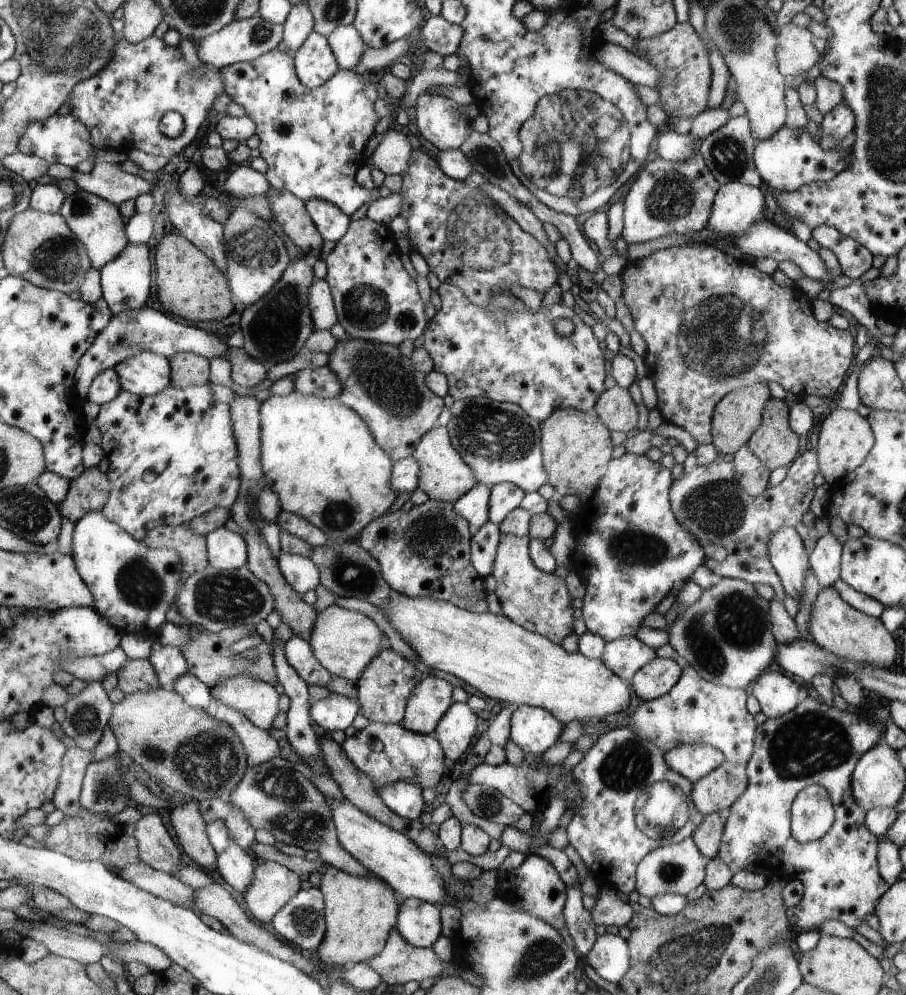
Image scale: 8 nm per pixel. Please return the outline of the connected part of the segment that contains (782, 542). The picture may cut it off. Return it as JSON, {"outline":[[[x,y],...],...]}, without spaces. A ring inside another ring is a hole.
{"outline":[[[784,527],[770,535],[769,559],[788,597],[800,602],[808,574],[809,555],[804,541],[794,527]]]}

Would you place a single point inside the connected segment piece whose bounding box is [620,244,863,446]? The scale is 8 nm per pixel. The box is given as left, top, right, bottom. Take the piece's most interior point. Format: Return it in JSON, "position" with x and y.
{"position":[711,326]}

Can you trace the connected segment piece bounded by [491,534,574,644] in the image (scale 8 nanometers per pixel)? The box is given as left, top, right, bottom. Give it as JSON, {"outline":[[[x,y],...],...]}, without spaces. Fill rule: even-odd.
{"outline":[[[513,534],[502,535],[491,574],[497,582],[495,594],[501,602],[501,614],[512,619],[512,622],[560,644],[565,636],[574,632],[574,610],[570,606],[573,598],[570,598],[564,580],[554,574],[546,574],[532,562],[530,538]]]}

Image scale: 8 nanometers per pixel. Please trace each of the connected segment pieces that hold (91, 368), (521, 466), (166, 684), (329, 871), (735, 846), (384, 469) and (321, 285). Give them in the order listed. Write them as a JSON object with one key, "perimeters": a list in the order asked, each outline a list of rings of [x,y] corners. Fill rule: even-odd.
{"perimeters":[[[[143,306],[141,309],[124,311],[112,315],[107,328],[99,332],[94,344],[80,360],[79,368],[75,373],[73,390],[76,390],[77,396],[80,396],[82,401],[86,400],[88,391],[91,388],[91,382],[100,373],[119,365],[120,362],[126,361],[127,358],[135,357],[143,351],[164,355],[169,359],[181,352],[191,352],[211,359],[212,356],[225,358],[224,350],[226,350],[226,344],[220,338],[216,338],[214,333],[198,330],[198,328],[194,328],[194,325],[184,326],[184,324],[178,324],[172,318],[164,316],[164,312],[158,312],[154,308]]],[[[488,397],[465,398],[455,400],[450,407],[451,419],[447,429],[451,433],[451,442],[462,455],[464,462],[471,466],[480,484],[493,487],[500,483],[517,484],[525,493],[538,491],[542,484],[546,484],[546,468],[542,468],[542,453],[540,452],[540,422],[516,403],[493,401]]],[[[155,642],[147,659],[155,667],[164,690],[172,691],[173,682],[189,670],[180,648],[175,646],[165,646]]],[[[332,865],[317,876],[325,898],[325,937],[316,950],[319,959],[332,968],[348,968],[382,953],[391,930],[399,922],[400,900],[395,890],[378,876],[353,875]]],[[[803,695],[799,703],[796,705],[794,710],[788,711],[786,714],[780,715],[778,718],[769,718],[763,724],[759,724],[755,730],[754,739],[754,750],[752,756],[747,762],[747,775],[748,775],[748,786],[744,791],[744,794],[737,798],[736,802],[730,807],[730,815],[723,826],[722,842],[720,843],[720,848],[718,851],[718,856],[724,859],[724,862],[728,864],[730,870],[733,874],[740,872],[740,870],[746,870],[751,865],[754,867],[762,867],[772,873],[782,874],[787,877],[788,880],[796,879],[803,884],[803,897],[802,900],[795,907],[787,907],[786,916],[788,917],[789,924],[792,926],[793,930],[799,931],[809,931],[809,930],[819,930],[819,926],[824,921],[829,921],[830,919],[840,920],[852,928],[860,926],[860,924],[866,923],[866,918],[870,914],[875,914],[876,905],[878,904],[879,898],[890,888],[882,876],[880,876],[879,868],[877,865],[877,840],[879,839],[875,834],[872,834],[865,825],[865,814],[867,813],[864,808],[860,806],[859,802],[853,797],[851,784],[852,784],[852,773],[856,768],[860,757],[868,752],[872,747],[878,744],[878,740],[882,738],[882,726],[880,721],[876,717],[872,717],[867,714],[866,711],[848,711],[840,710],[836,707],[827,705],[825,702],[818,702],[814,698]],[[810,785],[820,785],[823,786],[830,795],[831,801],[833,802],[833,807],[835,810],[835,821],[833,822],[832,828],[825,834],[824,838],[815,841],[808,841],[805,843],[798,842],[791,833],[791,806],[793,803],[793,798],[807,786]]],[[[292,391],[286,396],[272,395],[260,403],[259,408],[261,418],[261,455],[260,462],[263,468],[264,483],[268,483],[276,493],[281,504],[282,511],[288,511],[302,518],[308,519],[314,526],[323,530],[331,541],[346,540],[356,541],[359,534],[378,518],[391,512],[392,506],[396,502],[397,490],[393,489],[392,469],[394,469],[394,460],[383,447],[377,442],[375,435],[371,433],[367,422],[356,414],[355,410],[340,404],[334,397],[320,398],[316,395],[307,397],[300,394],[299,391]]],[[[317,279],[308,288],[311,319],[316,329],[330,329],[339,322],[335,301],[331,295],[331,285],[326,279]]]]}

